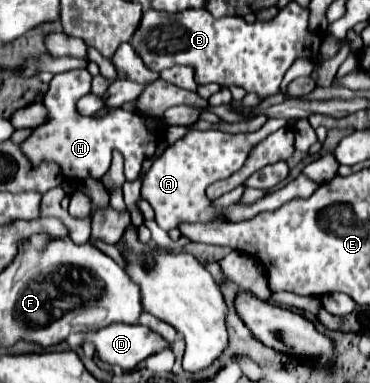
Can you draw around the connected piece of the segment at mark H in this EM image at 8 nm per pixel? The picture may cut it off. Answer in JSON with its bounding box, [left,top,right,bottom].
[20,70,158,186]

